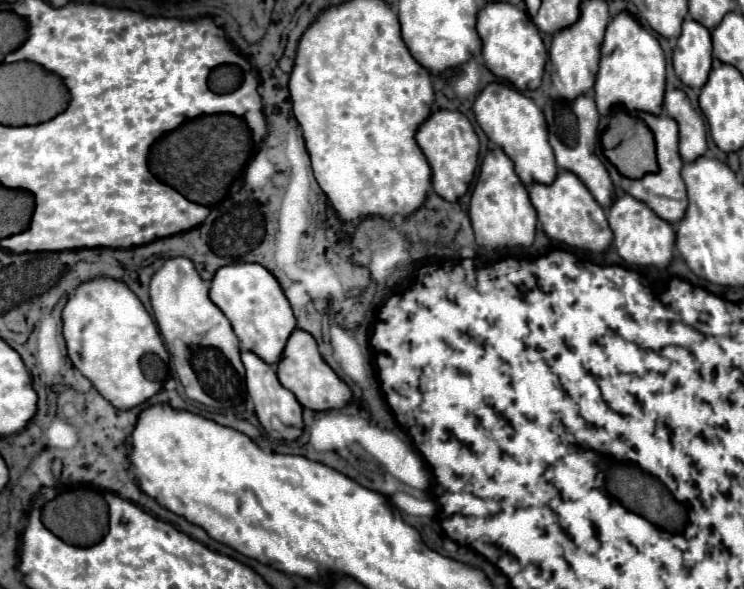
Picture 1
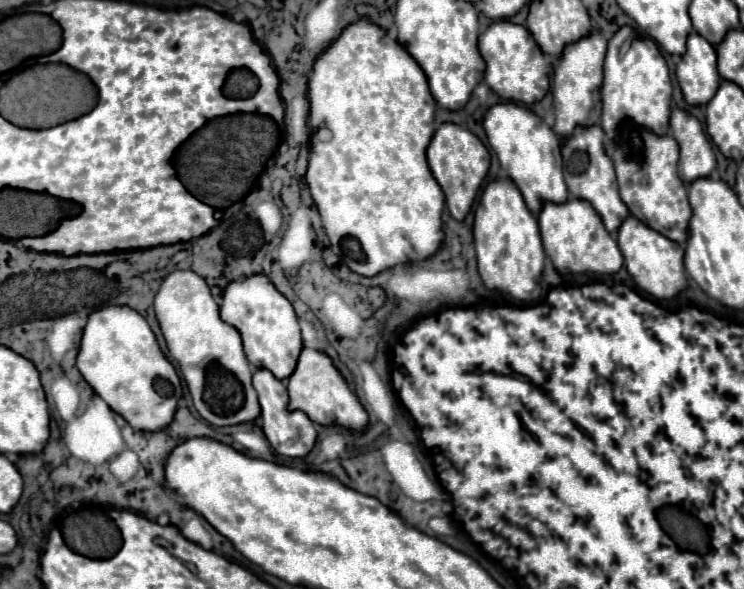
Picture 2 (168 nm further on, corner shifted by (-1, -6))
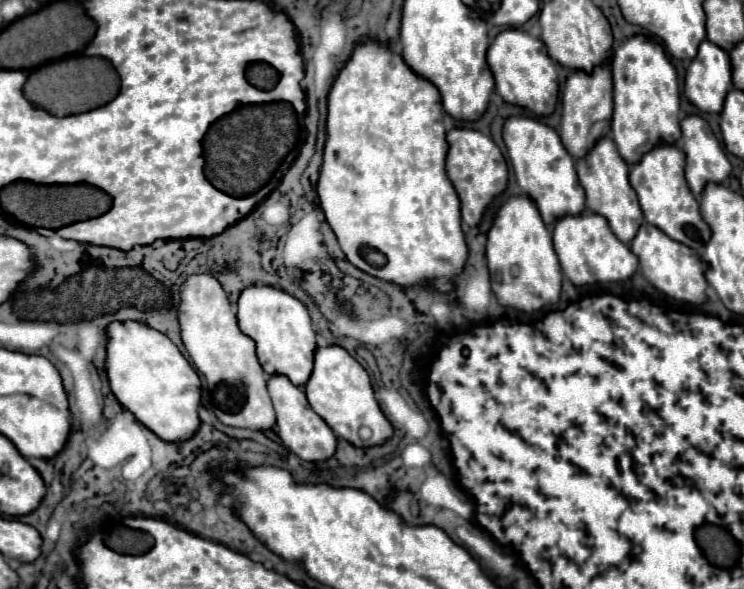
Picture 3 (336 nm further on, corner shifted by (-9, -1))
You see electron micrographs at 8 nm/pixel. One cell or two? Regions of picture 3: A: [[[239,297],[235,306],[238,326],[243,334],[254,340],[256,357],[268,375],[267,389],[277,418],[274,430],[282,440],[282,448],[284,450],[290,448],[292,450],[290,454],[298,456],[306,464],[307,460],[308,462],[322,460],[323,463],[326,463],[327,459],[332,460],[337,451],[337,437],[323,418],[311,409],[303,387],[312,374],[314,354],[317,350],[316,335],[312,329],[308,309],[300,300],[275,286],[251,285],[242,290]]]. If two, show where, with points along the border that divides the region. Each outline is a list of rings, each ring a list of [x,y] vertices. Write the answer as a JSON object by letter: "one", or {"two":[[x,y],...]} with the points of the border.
{"A":{"two":[[268,376],[280,373],[296,385],[302,386]]}}

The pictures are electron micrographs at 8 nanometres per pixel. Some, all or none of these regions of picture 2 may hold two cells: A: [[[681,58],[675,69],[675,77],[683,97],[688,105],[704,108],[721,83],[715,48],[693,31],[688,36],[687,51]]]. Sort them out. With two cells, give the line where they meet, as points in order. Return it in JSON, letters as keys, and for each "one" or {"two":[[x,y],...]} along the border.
{"A":"one"}

